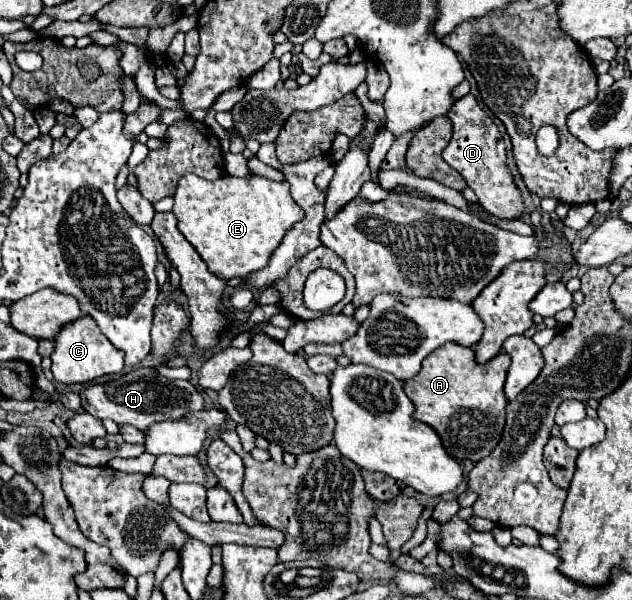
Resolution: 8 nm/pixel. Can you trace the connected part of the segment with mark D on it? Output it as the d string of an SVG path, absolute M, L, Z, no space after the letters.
M467 93L465 97L453 103L447 117L453 123L453 137L443 151L443 159L463 175L467 185L475 191L481 201L481 207L501 219L519 219L525 215L525 207L521 201L519 187L513 181L511 171L505 163L505 143L497 125L489 119L489 115L477 105L475 97Z

